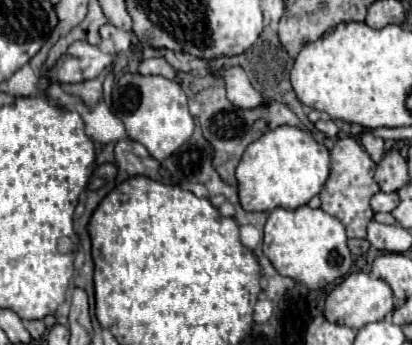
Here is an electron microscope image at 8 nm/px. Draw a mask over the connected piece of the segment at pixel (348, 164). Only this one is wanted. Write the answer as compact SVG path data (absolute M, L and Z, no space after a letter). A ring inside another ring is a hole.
M340 137L336 141L336 147L330 153L330 177L320 191L322 199L322 211L338 217L348 237L366 237L366 225L372 221L372 209L370 209L370 197L380 191L380 187L374 181L374 167L376 163L370 159L362 143L354 137Z

